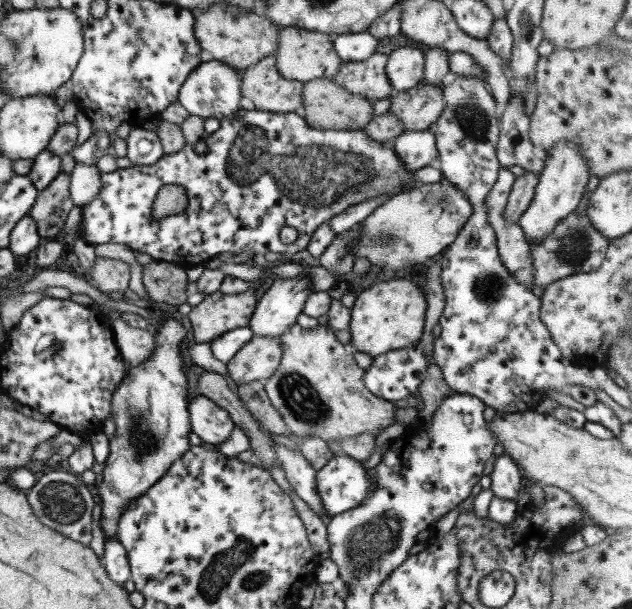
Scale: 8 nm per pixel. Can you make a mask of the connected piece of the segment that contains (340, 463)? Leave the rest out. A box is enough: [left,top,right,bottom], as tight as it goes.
[315,455,371,517]

